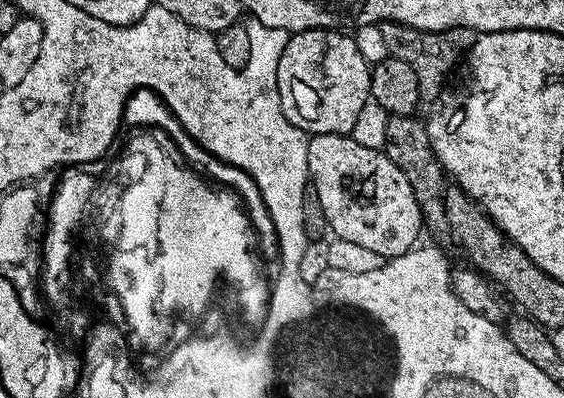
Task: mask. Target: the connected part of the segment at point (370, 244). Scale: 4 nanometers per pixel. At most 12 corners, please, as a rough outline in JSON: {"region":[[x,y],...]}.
{"region":[[311,135],[329,231],[383,258],[424,232],[385,151]]}

